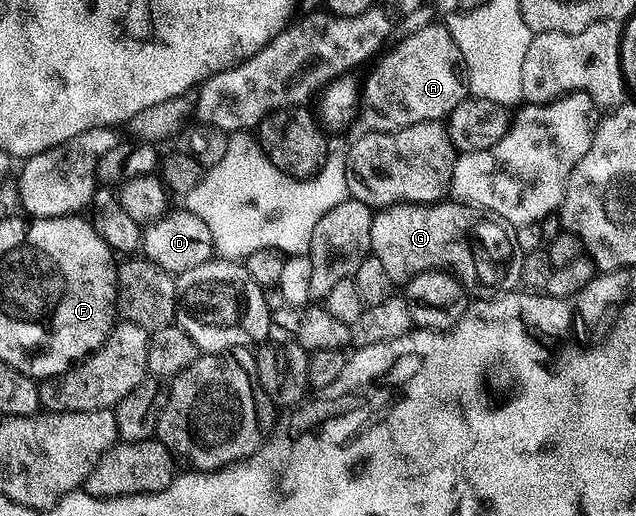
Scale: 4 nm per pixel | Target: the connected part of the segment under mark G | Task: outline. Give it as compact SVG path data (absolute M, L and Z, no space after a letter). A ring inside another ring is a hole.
M441 200L431 204L403 202L401 206L377 209L370 224L371 257L382 260L386 276L393 284L407 284L414 276L427 270L442 270L455 274L469 291L512 292L520 286L524 251L518 246L517 227L511 226L502 216L464 206L455 200Z

